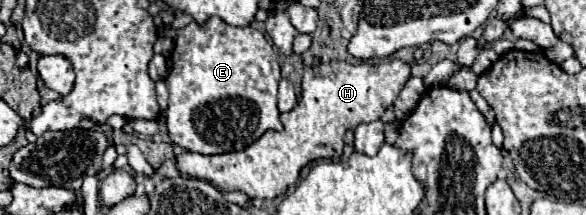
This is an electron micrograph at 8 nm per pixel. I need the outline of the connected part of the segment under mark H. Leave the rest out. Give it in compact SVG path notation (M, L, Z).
M384 58L380 62L358 62L350 64L346 60L334 60L318 66L308 66L304 70L302 78L302 98L298 106L282 114L284 132L272 132L268 130L262 138L258 138L252 146L248 146L242 152L228 152L228 154L214 154L214 156L202 156L194 152L186 152L178 156L178 170L182 174L198 176L202 180L212 182L214 186L222 190L242 190L250 198L276 198L278 194L286 192L290 184L294 184L300 176L300 170L310 164L312 160L320 158L340 158L344 148L344 132L354 130L362 122L374 122L378 120L386 108L390 108L400 94L402 86L410 78L410 64L396 60L396 58Z

